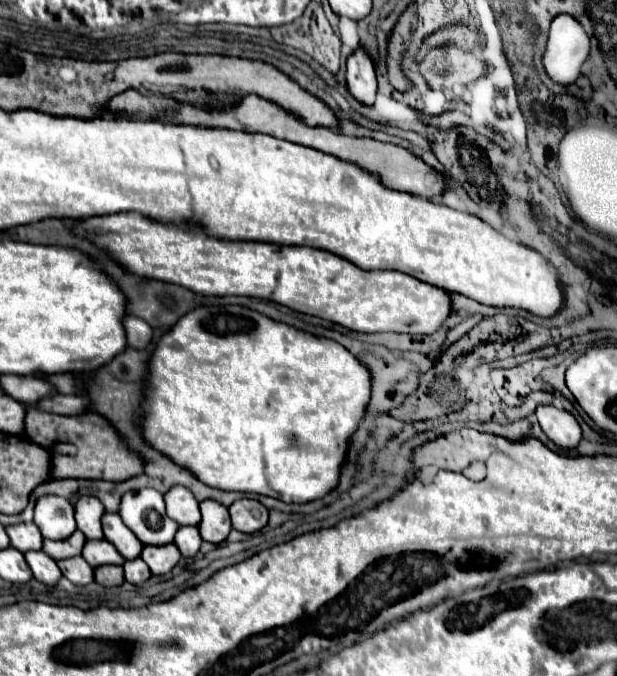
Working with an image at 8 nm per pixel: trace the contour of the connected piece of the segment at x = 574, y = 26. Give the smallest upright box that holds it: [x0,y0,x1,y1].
[544,15,590,85]

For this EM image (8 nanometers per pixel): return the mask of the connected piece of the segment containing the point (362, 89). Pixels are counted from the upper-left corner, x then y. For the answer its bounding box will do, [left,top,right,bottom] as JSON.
[346,45,376,105]

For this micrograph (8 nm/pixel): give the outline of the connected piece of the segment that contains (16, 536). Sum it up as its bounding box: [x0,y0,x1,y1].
[6,523,44,553]

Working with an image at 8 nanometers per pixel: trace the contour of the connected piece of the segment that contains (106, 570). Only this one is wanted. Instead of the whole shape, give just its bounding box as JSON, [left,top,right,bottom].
[94,565,124,587]

